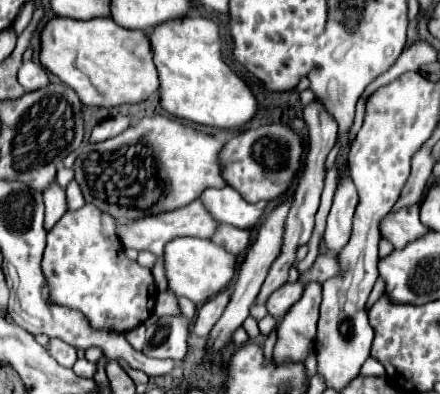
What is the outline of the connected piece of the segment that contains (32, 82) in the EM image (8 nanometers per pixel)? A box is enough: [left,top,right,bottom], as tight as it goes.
[17,61,49,91]

